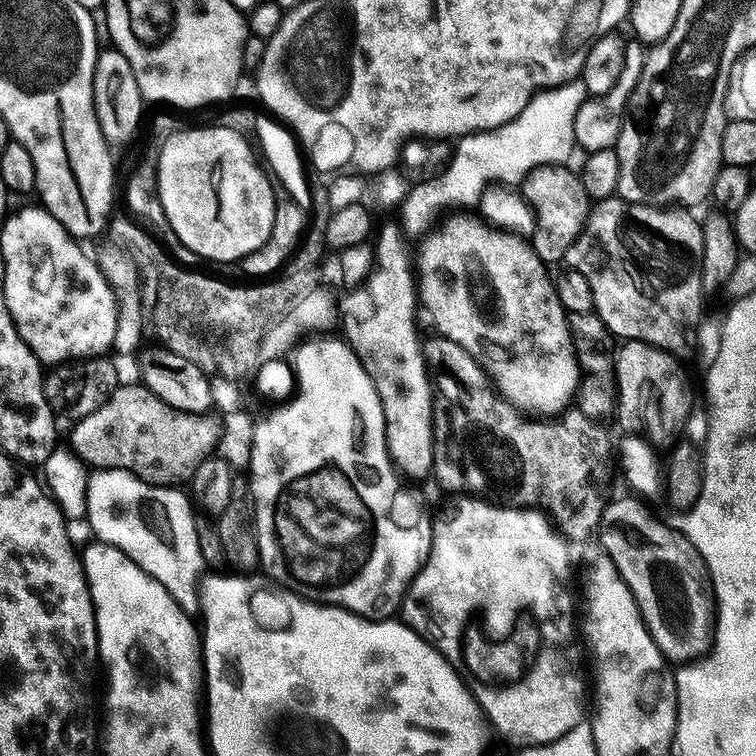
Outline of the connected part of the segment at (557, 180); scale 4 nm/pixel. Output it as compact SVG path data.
M543 164L530 170L524 177L522 195L536 219L536 229L530 235L532 249L545 266L563 261L578 234L582 234L590 211L590 201L579 175L564 164Z

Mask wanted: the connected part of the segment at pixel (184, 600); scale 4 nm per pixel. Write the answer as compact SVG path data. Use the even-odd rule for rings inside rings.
M101 468L89 475L86 506L86 524L92 527L96 535L93 537L99 543L122 550L122 554L146 570L150 578L166 586L181 608L192 610L195 604L197 607L204 552L196 529L197 513L187 491L176 486L147 484L126 470Z

